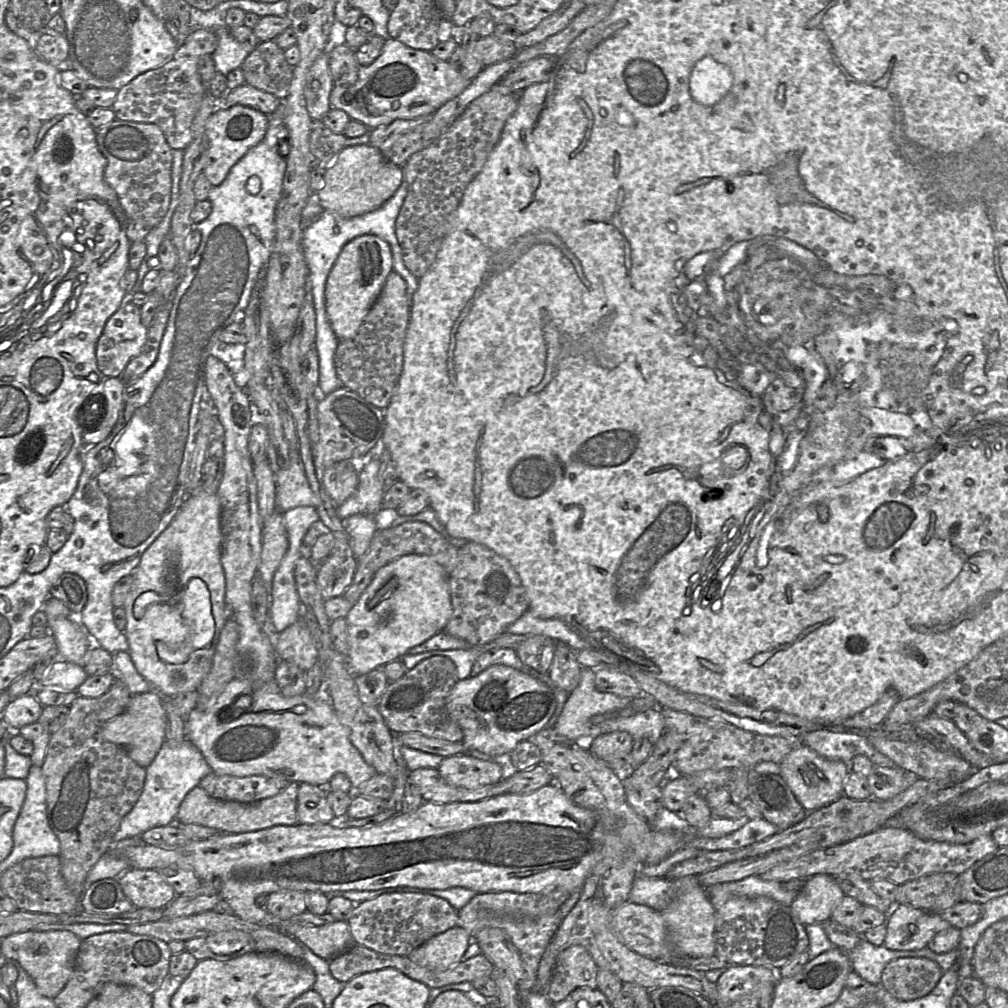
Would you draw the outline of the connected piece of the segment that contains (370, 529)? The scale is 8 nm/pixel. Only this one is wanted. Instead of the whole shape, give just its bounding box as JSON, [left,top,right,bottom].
[342,514,377,559]

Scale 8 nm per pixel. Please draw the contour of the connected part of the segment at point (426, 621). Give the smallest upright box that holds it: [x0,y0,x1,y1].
[345,554,452,675]

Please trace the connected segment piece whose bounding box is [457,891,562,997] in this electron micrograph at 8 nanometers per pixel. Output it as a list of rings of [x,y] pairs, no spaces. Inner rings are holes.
[[[489,891],[476,893],[471,900],[457,911],[457,925],[464,928],[473,938],[481,929],[492,927],[501,929],[517,948],[525,969],[524,979],[518,986],[521,997],[536,988],[536,977],[540,960],[562,916],[557,910],[554,914],[544,915],[537,907],[538,895],[513,891]]]

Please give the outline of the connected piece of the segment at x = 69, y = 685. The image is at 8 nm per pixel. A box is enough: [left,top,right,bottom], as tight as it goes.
[41,657,88,691]

